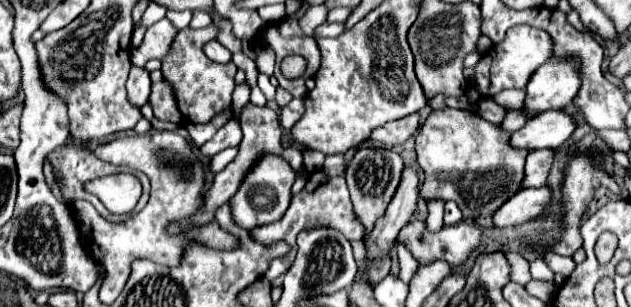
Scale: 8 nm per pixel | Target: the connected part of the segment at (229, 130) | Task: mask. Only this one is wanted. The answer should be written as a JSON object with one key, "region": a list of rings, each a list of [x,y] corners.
{"region":[[[224,125],[208,143],[204,143],[200,147],[200,153],[206,157],[214,157],[216,153],[220,153],[226,147],[240,145],[240,137],[242,137],[240,125]]]}

